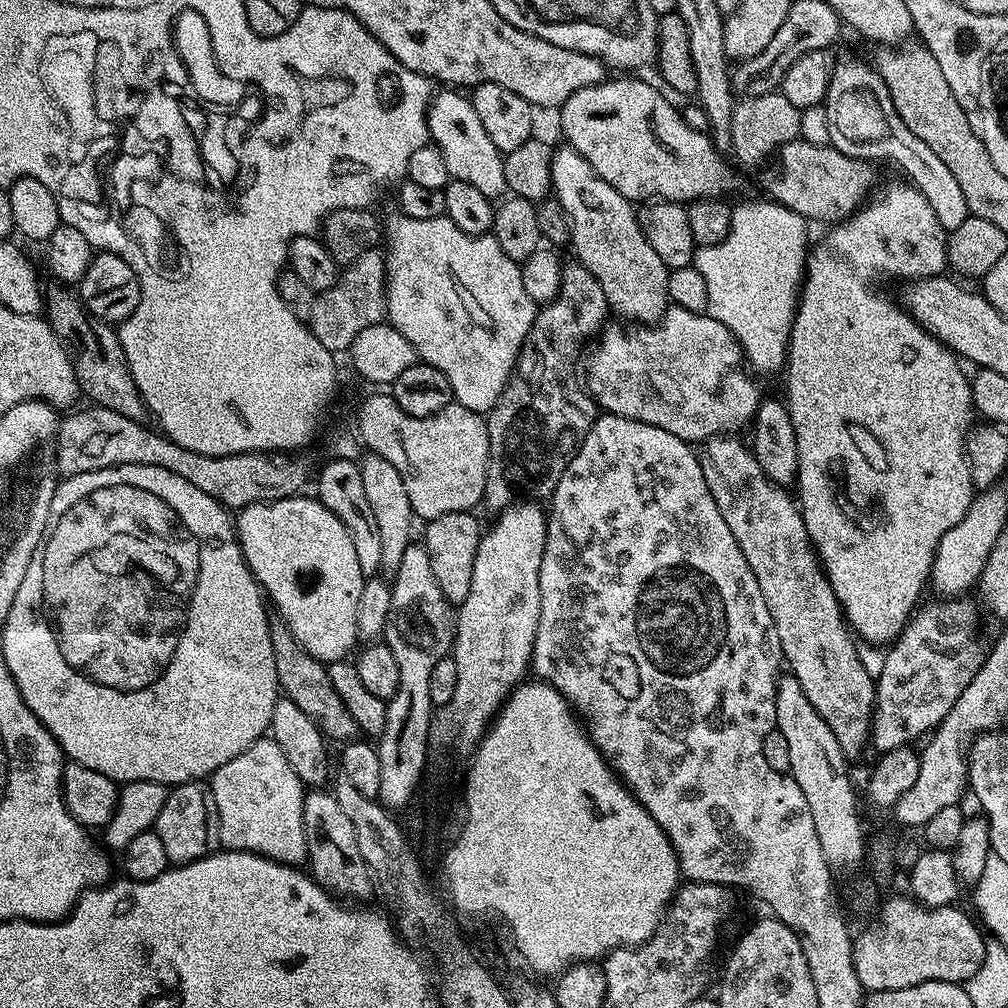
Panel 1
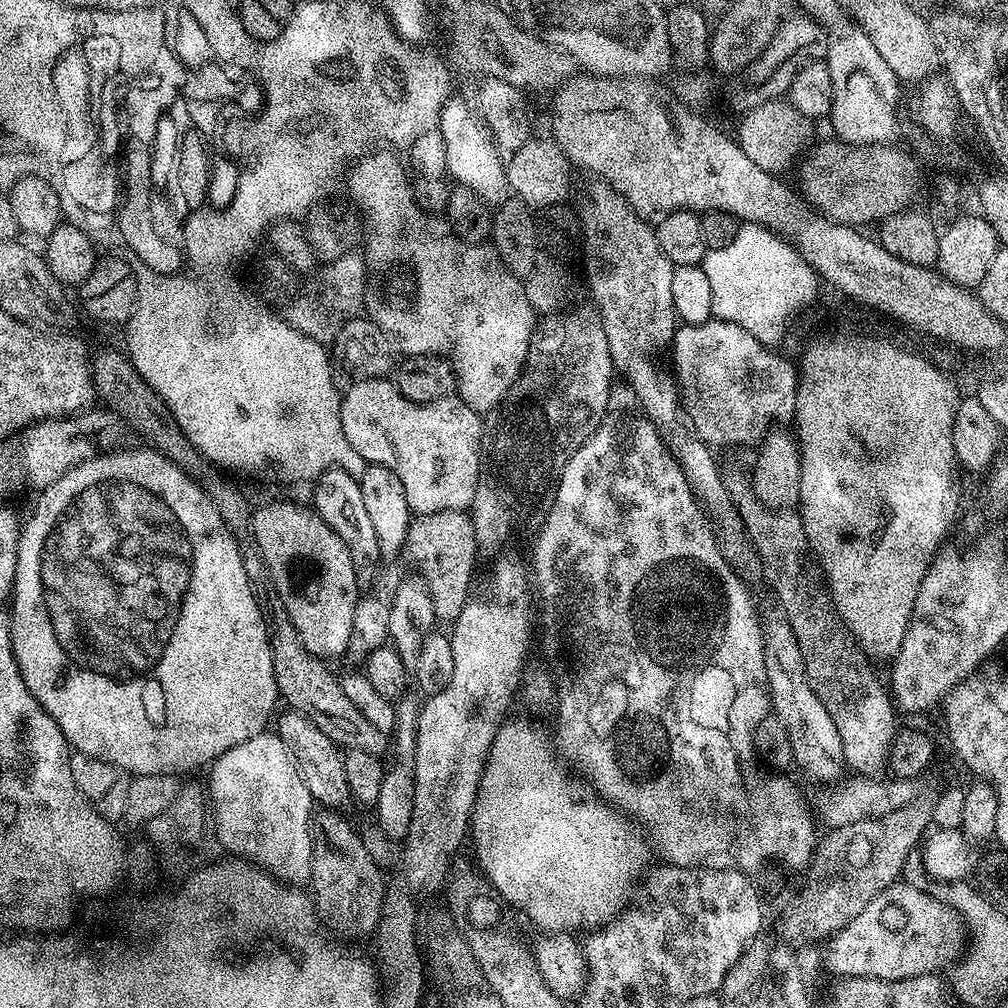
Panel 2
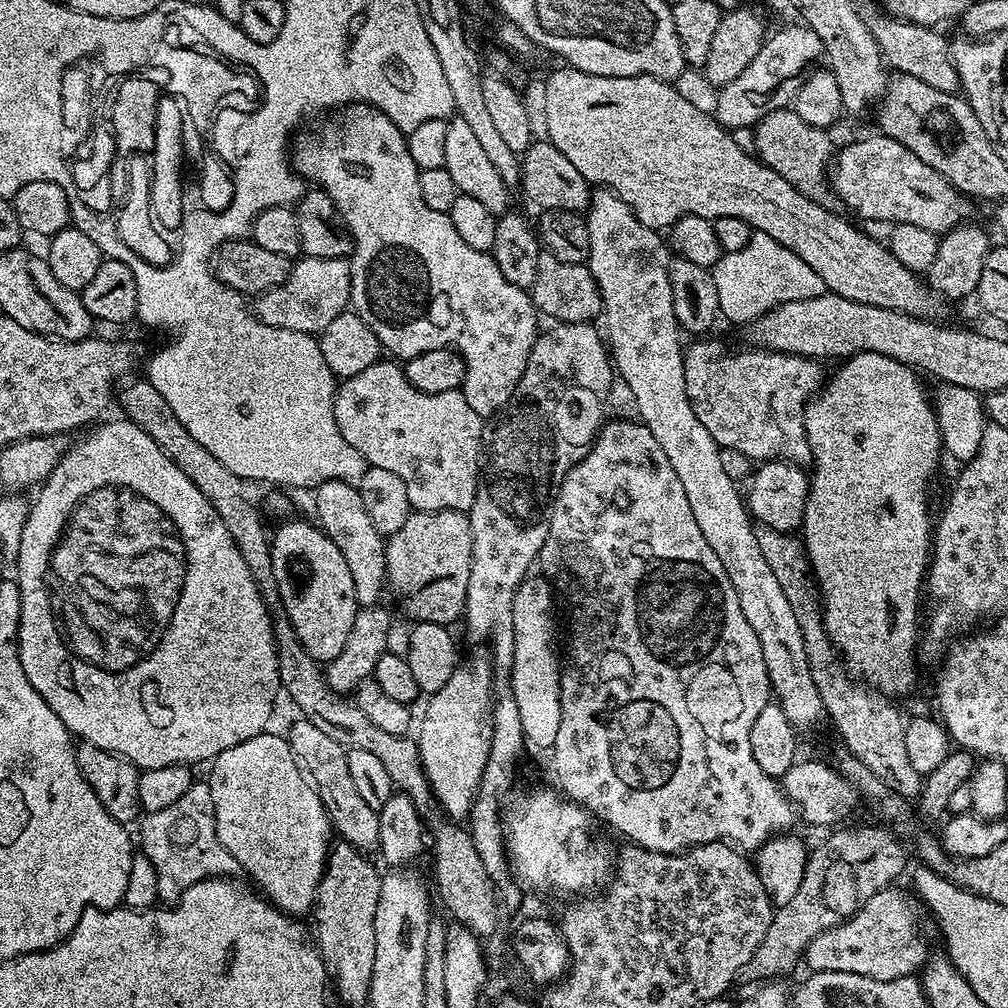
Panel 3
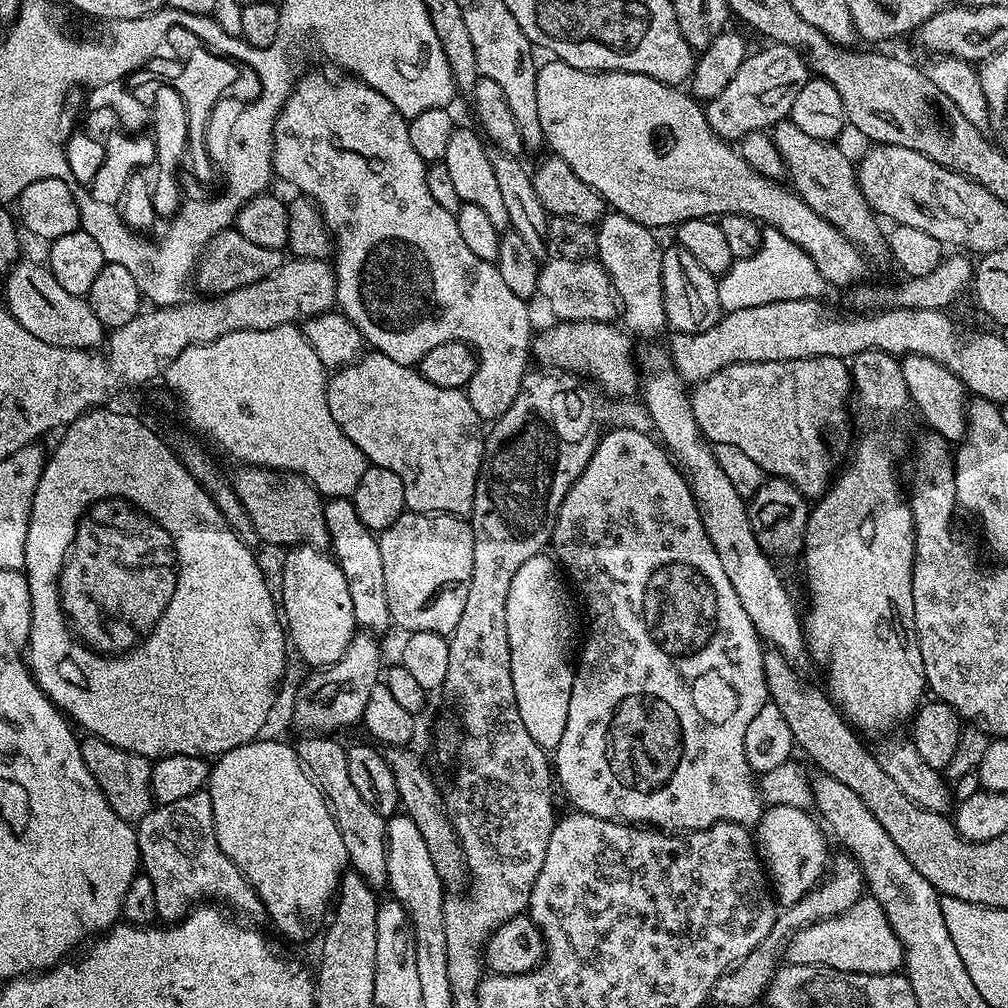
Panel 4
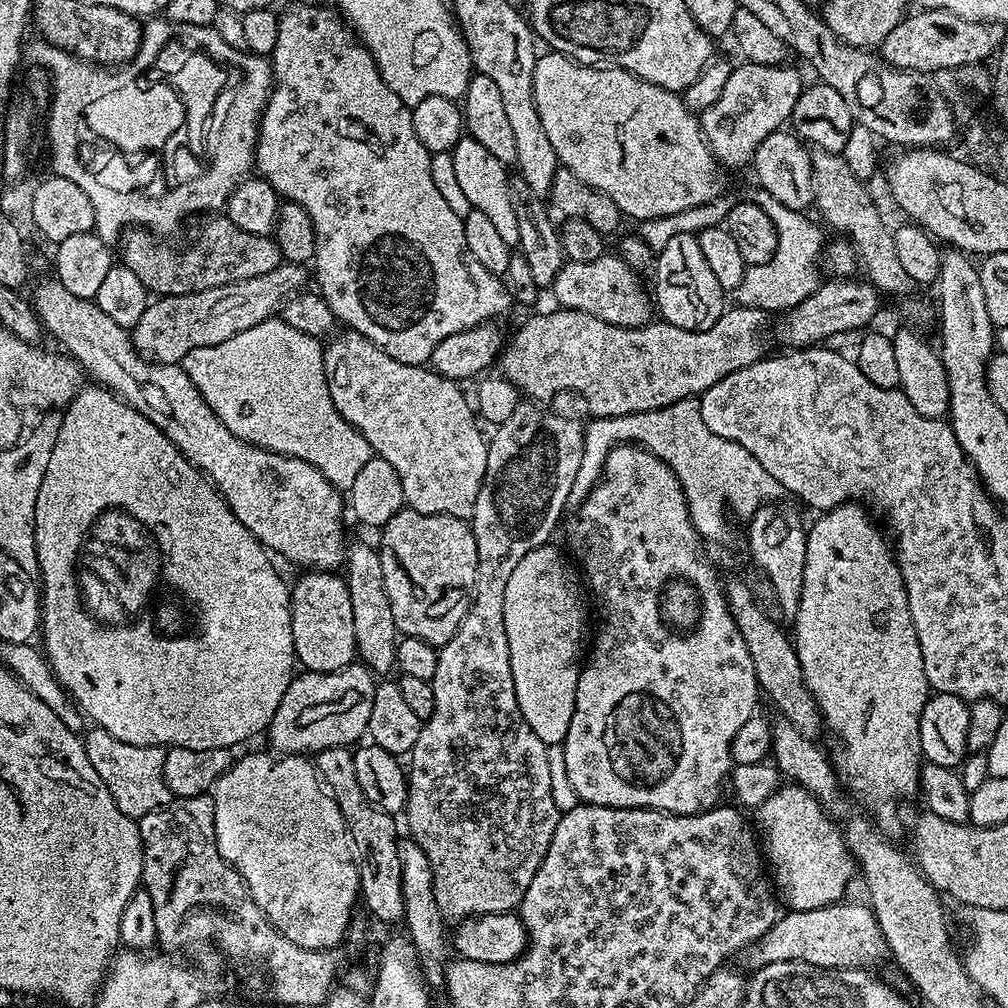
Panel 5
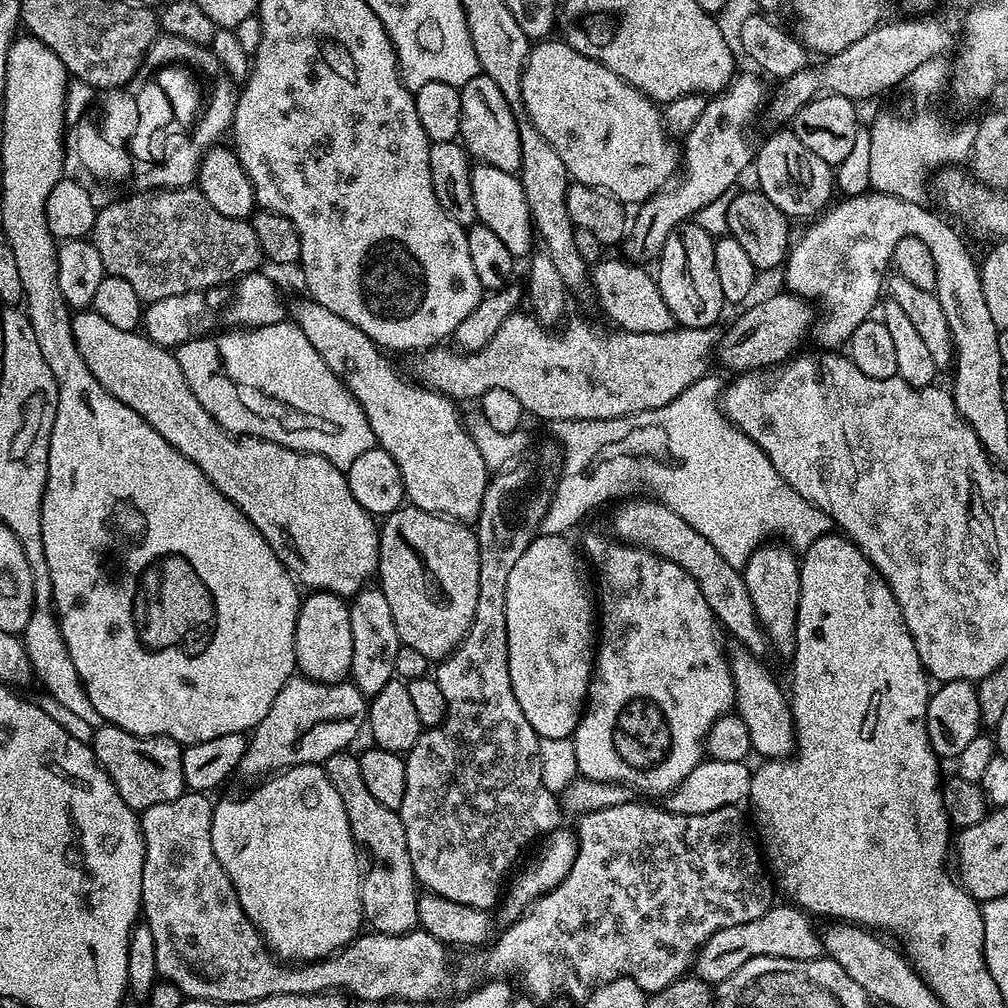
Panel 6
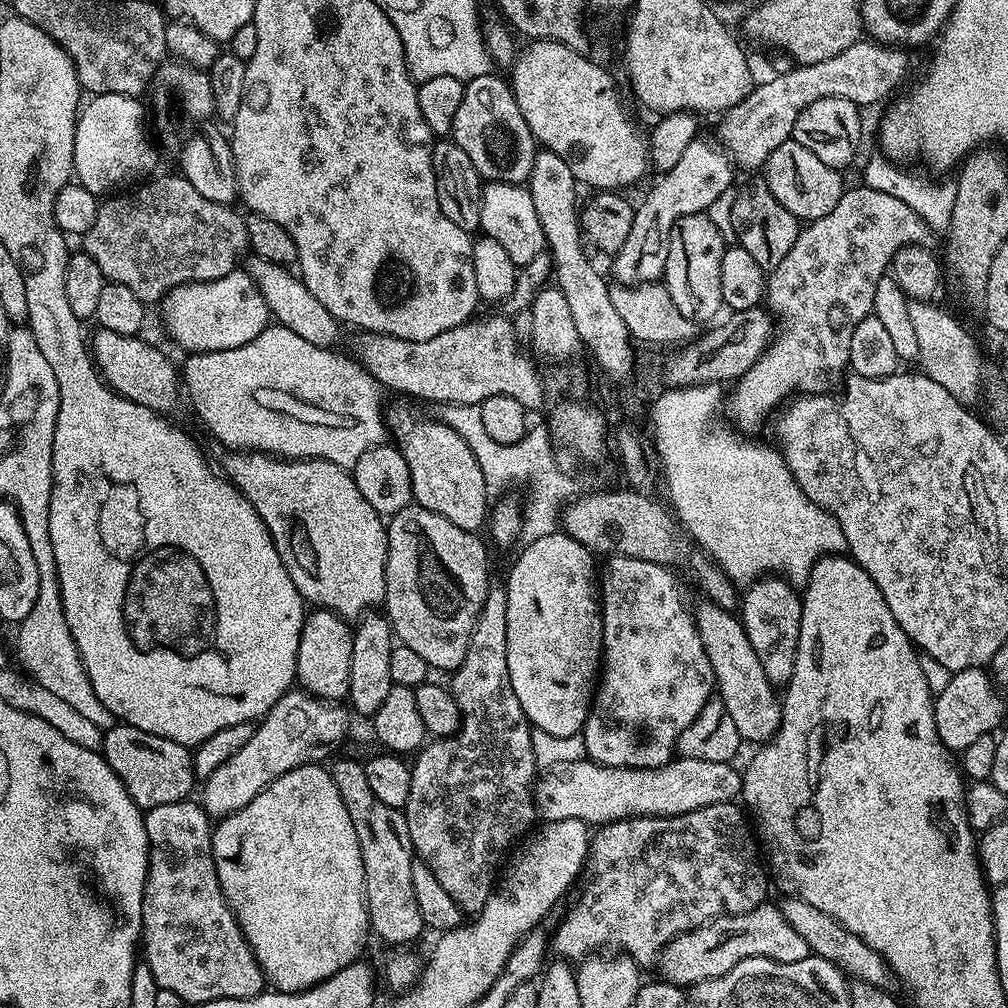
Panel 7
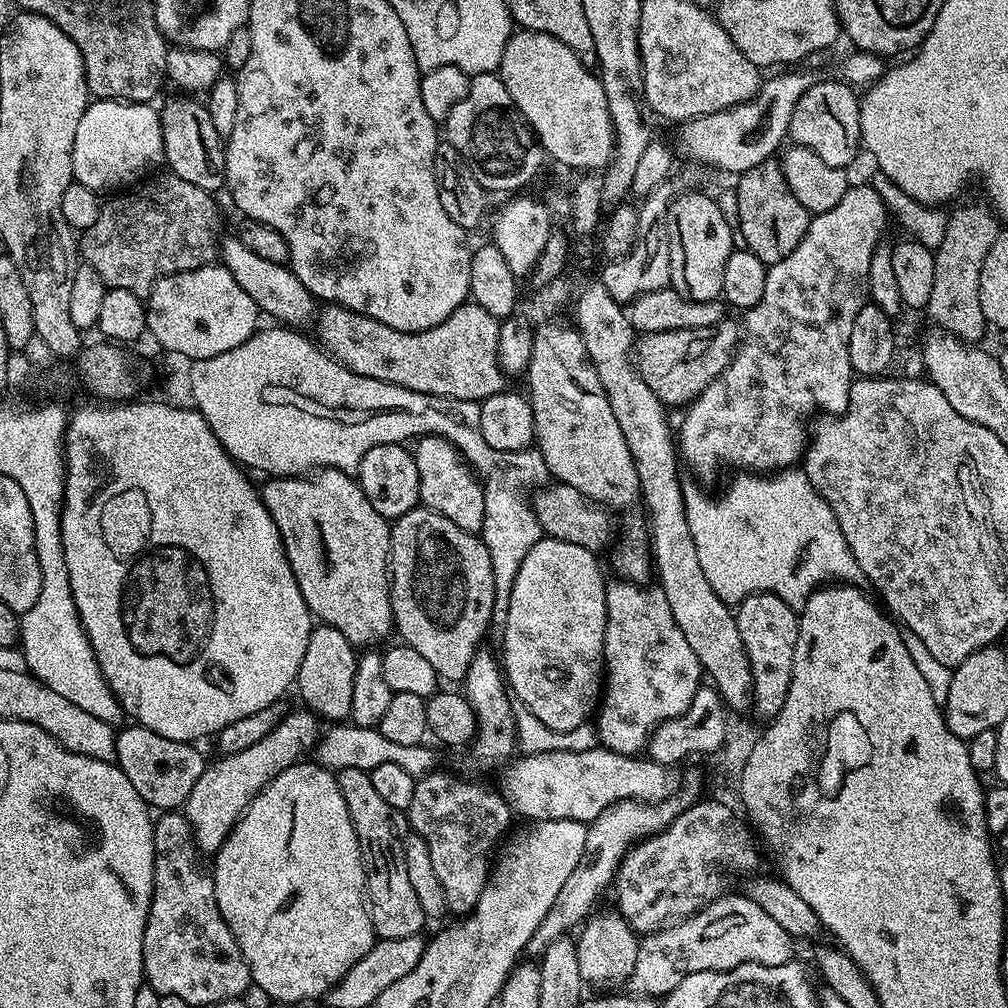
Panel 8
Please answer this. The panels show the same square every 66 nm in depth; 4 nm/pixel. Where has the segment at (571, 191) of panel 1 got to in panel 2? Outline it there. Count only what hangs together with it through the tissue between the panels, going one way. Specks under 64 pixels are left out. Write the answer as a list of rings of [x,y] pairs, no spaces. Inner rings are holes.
[[[603,182],[592,183],[596,184],[590,185],[581,194],[580,204],[578,203],[580,225],[584,235],[582,257],[584,256],[584,272],[588,275],[588,288],[592,291],[593,301],[591,300],[591,303],[598,309],[602,318],[602,326],[606,330],[613,365],[619,373],[620,371],[624,372],[629,386],[636,394],[637,402],[640,403],[641,410],[639,409],[639,411],[664,437],[665,444],[668,445],[674,458],[682,466],[692,487],[692,492],[703,504],[704,511],[714,521],[720,541],[720,551],[723,552],[724,557],[741,574],[759,573],[760,561],[756,559],[756,554],[752,551],[752,546],[744,534],[738,514],[730,502],[728,491],[724,485],[722,468],[716,465],[716,460],[712,457],[713,449],[703,440],[698,439],[695,432],[686,427],[685,421],[682,419],[680,393],[675,379],[667,371],[664,373],[660,369],[659,362],[656,361],[660,356],[660,351],[663,348],[665,351],[671,345],[673,338],[676,337],[678,327],[678,317],[674,310],[674,285],[670,283],[674,265],[666,258],[666,254],[662,254],[653,225],[645,217],[638,215],[610,185]]]

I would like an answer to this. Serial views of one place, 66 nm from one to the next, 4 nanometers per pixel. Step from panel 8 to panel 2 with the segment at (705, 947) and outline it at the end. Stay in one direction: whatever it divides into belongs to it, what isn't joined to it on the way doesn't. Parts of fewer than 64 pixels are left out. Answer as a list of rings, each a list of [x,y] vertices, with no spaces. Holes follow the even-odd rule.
[[[897,882],[886,886],[844,929],[829,936],[823,948],[824,960],[836,978],[898,982],[919,976],[935,976],[943,973],[943,968],[951,969],[966,951],[966,929],[960,913],[943,904],[931,891]]]

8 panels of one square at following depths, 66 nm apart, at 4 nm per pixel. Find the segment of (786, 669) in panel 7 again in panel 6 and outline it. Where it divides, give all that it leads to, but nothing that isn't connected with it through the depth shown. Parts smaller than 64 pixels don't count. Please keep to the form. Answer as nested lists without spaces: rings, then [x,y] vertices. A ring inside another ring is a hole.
[[[765,542],[756,549],[743,569],[746,590],[754,602],[754,614],[766,634],[769,645],[791,657],[796,651],[796,623],[798,622],[798,598],[800,597],[800,566],[798,556],[784,542]]]

